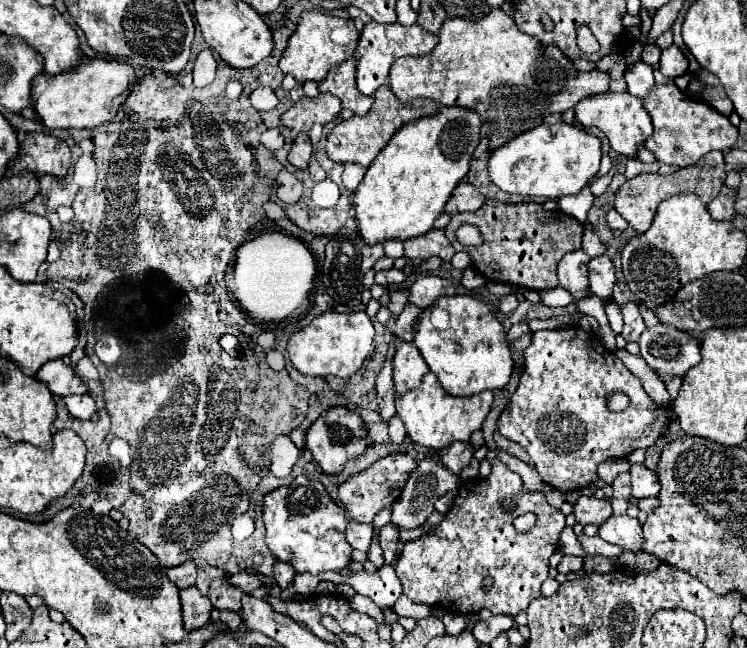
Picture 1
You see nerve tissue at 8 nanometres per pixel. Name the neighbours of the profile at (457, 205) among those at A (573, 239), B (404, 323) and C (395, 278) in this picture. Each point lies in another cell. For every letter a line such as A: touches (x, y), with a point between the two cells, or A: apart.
A: touches (469, 212)
B: apart
C: apart

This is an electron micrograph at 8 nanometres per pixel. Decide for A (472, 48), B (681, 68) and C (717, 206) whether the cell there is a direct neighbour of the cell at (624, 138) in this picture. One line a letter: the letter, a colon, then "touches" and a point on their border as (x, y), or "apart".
A: touches (590, 96)
B: apart
C: apart

